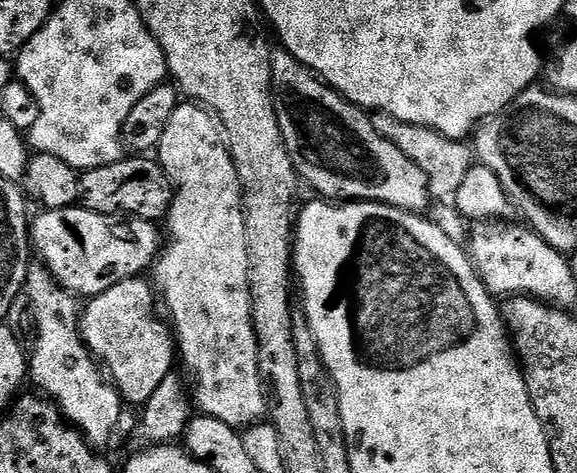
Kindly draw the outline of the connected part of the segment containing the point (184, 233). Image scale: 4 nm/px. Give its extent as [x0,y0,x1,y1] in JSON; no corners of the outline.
[152,102,268,430]

